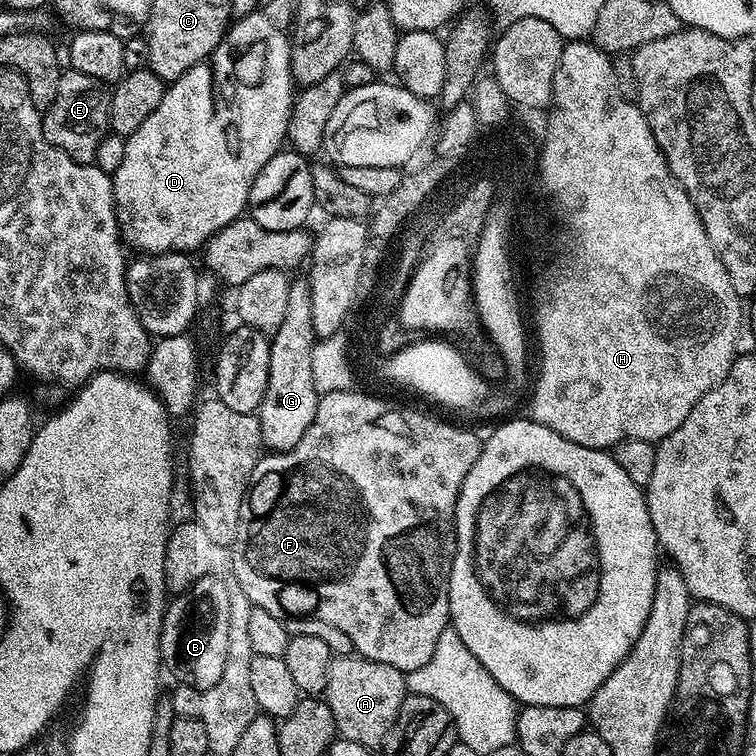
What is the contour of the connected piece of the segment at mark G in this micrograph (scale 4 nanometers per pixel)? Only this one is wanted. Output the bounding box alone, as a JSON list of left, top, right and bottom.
[258,279,318,452]

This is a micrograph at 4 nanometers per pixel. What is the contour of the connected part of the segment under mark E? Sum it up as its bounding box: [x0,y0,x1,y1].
[43,71,109,164]

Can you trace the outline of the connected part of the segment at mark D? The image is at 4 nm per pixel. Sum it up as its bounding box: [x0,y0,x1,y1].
[111,10,294,254]

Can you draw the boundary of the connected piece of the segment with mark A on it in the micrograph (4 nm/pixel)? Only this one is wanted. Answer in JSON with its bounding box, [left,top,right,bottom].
[322,656,409,750]

